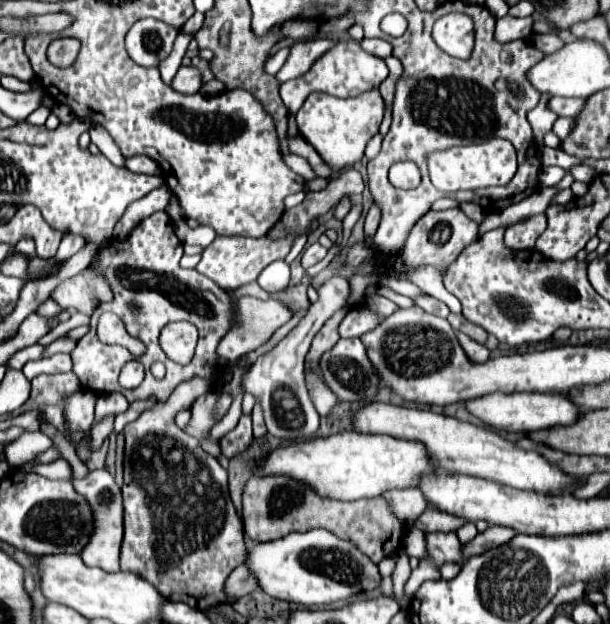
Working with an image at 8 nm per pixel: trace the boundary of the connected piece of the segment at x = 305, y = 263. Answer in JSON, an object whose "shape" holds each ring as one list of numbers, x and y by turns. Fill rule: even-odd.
{"shape":[[315,242,315,244,311,244,311,246,305,248,305,252,301,256,301,266,309,268,309,266,317,264,319,260,323,260,325,254,327,254,327,248,323,248,319,242]]}

